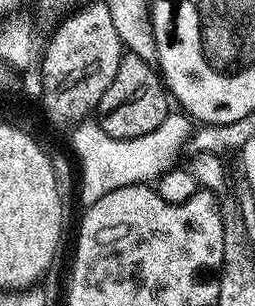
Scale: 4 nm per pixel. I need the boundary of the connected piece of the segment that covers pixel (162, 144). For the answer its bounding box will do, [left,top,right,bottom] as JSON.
[70,113,192,205]

